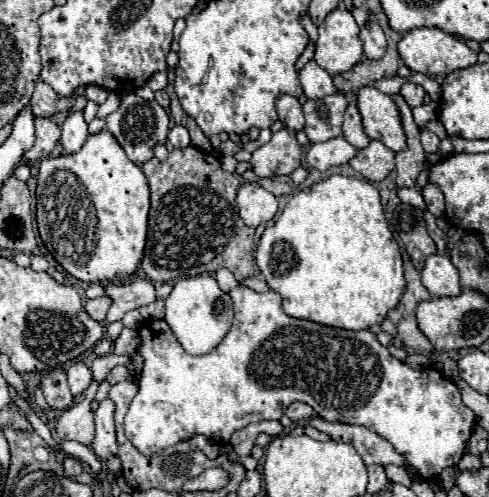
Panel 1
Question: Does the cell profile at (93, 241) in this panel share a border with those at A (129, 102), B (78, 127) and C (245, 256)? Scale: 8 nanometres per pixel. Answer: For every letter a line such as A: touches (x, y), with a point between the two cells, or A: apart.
A: touches (122, 147)
B: touches (81, 147)
C: touches (148, 212)

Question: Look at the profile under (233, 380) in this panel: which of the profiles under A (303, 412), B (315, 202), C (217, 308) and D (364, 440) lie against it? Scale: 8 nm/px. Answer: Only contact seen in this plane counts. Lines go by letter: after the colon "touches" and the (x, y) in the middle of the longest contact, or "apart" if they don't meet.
A: touches (301, 401)
B: touches (311, 320)
C: touches (217, 344)
D: touches (380, 436)

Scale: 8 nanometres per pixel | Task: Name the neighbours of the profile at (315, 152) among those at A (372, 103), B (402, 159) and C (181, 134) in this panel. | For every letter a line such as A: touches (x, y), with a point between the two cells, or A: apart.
A: apart
B: apart
C: apart

